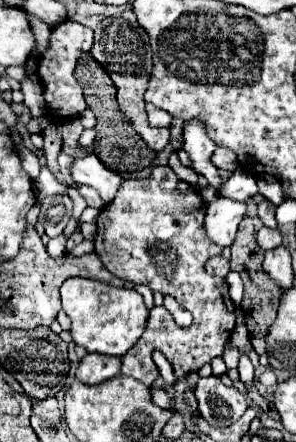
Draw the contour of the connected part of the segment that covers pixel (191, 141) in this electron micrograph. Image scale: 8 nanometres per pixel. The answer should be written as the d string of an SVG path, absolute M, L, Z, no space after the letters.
M190 120L184 124L184 150L188 152L190 160L192 160L192 170L200 176L204 176L210 186L218 188L222 184L218 168L212 164L212 152L216 150L216 144L212 144L212 140L208 138L208 134L204 134L204 126L198 120Z

